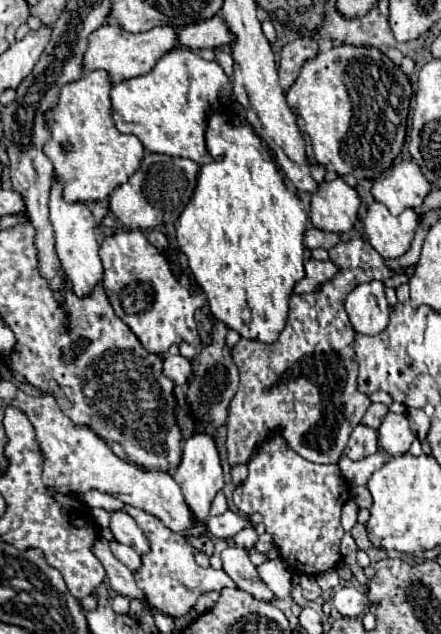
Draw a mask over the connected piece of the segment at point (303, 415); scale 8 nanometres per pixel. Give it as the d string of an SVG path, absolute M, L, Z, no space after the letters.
M351 238L347 242L339 242L337 246L333 246L329 250L329 260L337 264L341 272L315 292L291 296L287 324L273 344L241 338L237 346L231 350L233 360L241 372L241 384L235 398L231 400L229 420L227 420L227 454L229 454L231 466L249 464L249 460L257 454L261 442L265 442L267 438L275 434L283 434L285 444L309 462L337 464L347 446L349 434L361 422L365 410L371 404L369 396L357 390L357 362L355 362L355 350L353 350L355 330L343 308L345 296L363 282L387 280L389 276L397 272L405 272L411 276L413 268L395 270L395 272L385 268L383 258L373 250L369 242L361 238Z

